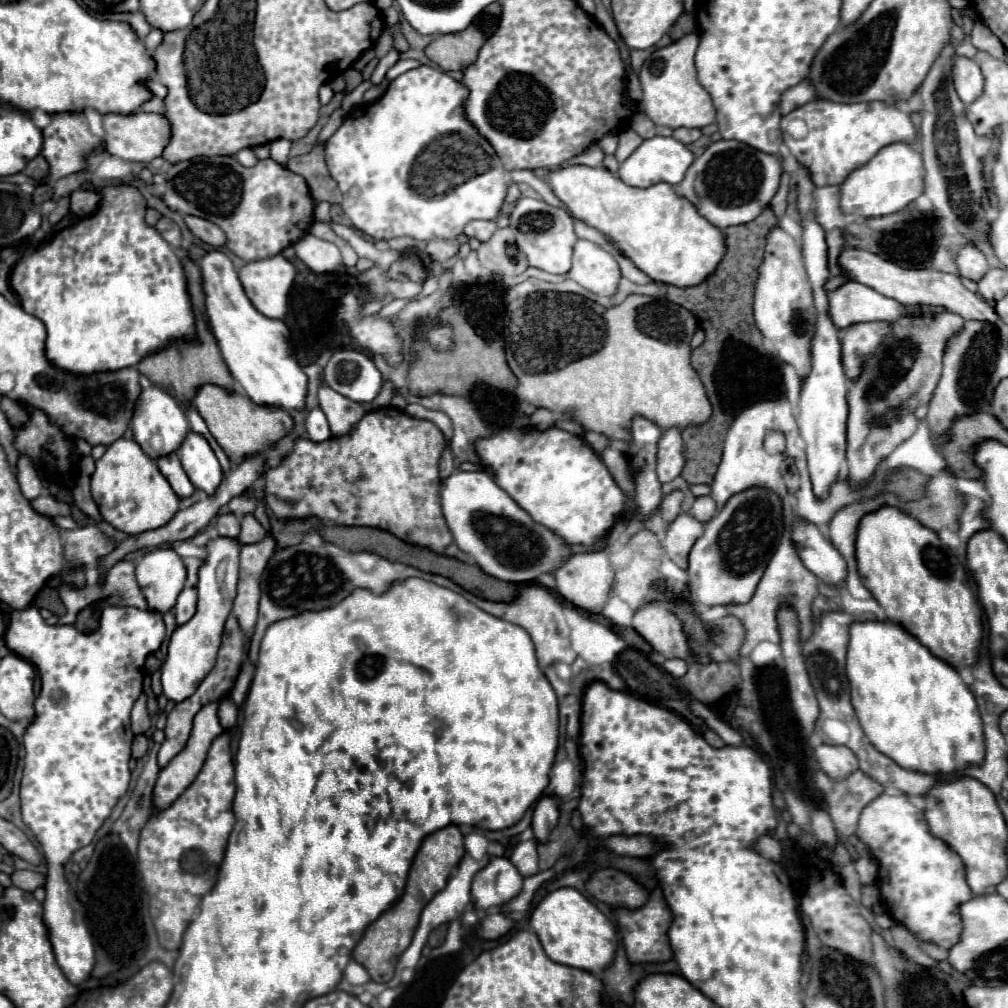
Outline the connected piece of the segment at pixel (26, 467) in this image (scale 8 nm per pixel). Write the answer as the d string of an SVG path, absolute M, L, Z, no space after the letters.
M20 457L18 459L18 483L22 489L22 495L32 501L42 493L42 481L36 473L36 469L32 467L28 457Z

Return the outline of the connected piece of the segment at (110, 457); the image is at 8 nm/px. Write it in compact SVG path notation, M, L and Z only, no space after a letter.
M124 437L114 441L96 461L96 471L92 475L92 497L102 513L103 521L128 535L138 535L166 525L176 515L180 505L180 497L158 471L156 461L150 459L140 445L136 445L136 441Z

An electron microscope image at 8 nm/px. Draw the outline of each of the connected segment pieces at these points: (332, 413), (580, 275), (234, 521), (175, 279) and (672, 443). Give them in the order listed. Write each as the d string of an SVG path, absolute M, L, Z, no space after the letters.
M320 383L318 401L320 401L324 415L328 417L330 431L334 437L348 433L350 427L364 417L364 409L360 403L350 401L348 397L336 393L334 389L328 389L326 383Z
M580 239L574 245L574 265L570 279L596 295L614 295L620 275L616 259L592 241Z
M224 513L218 517L216 521L216 531L218 535L226 535L226 537L236 537L240 533L240 521L234 513Z
M132 185L108 187L108 189L100 191L100 195L102 195L100 207L92 217L82 219L80 223L76 223L70 229L62 229L58 235L54 235L54 239L50 243L46 243L44 247L40 247L34 253L24 255L24 259L18 261L18 265L12 271L12 287L20 297L22 309L26 313L38 317L46 325L46 359L56 369L64 369L64 371L74 373L74 375L92 375L92 373L100 373L100 371L116 371L116 369L124 369L124 367L130 367L130 365L138 365L142 357L166 347L170 341L192 339L194 337L194 315L192 315L190 297L188 297L188 291L186 291L186 279L184 279L184 273L182 273L180 259L170 249L170 245L160 237L160 233L154 227L148 227L144 223L144 213L146 213L144 197Z
M672 427L672 429L666 429L660 439L656 471L658 471L658 479L662 483L672 481L684 469L686 457L684 457L684 441L682 441L680 433L682 431L678 427Z

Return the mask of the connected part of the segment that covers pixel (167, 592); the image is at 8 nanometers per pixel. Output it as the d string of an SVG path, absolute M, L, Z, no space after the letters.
M154 549L144 553L136 561L136 581L148 601L148 607L158 613L166 613L176 605L176 597L180 595L184 581L186 581L186 567L182 559L172 551L172 549Z

